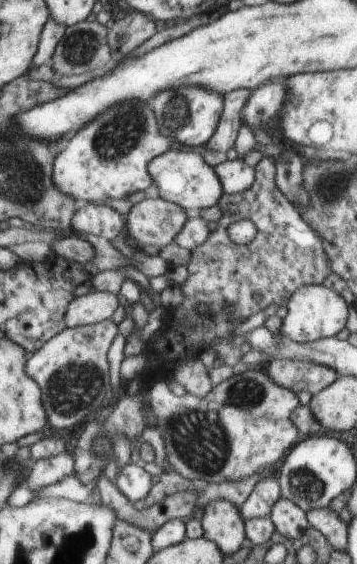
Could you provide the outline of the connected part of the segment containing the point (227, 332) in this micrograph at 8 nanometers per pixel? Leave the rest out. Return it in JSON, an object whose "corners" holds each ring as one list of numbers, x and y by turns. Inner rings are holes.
{"corners":[[265,156,254,168,256,179,252,187,220,197,217,204,222,208,222,217,213,225,208,239,191,250,190,261,186,264,189,275,181,284,182,303,169,310,159,338,150,339,145,349,148,367,141,374,148,380,145,385,154,385,159,378,170,377,180,363,198,359,200,353,209,349,214,350,222,365,236,365,243,359,246,345,236,347,236,327,240,327,240,322,232,319,233,316,241,315,245,322,246,317,271,303,278,307,286,305,300,287,320,285,333,273,326,261,322,239,304,223,305,219,276,184,276,160],[230,205,236,205,238,211,230,211],[242,219,250,219,257,228,254,240,248,244,236,244,228,235,229,225],[256,292,260,297,253,300,252,294],[198,303,208,305,208,317,196,311]]}

